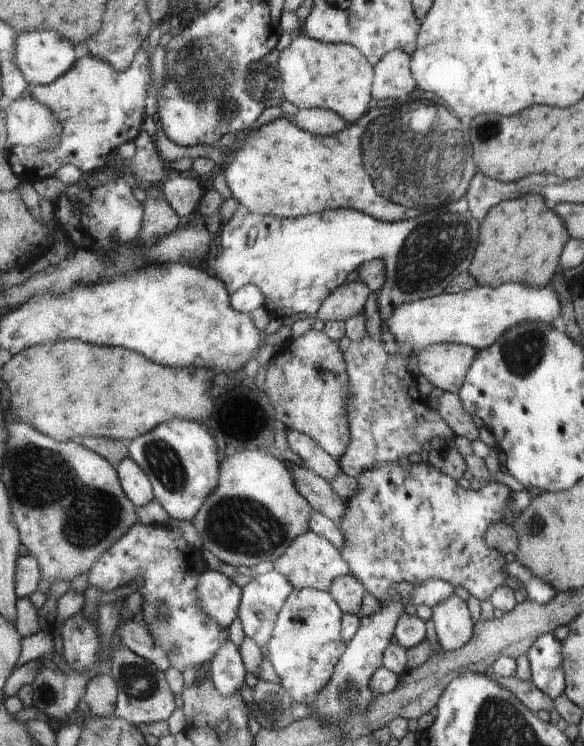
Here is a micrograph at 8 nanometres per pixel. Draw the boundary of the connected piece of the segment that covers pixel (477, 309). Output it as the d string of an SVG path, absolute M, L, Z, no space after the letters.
M508 283L498 286L498 288L490 288L490 286L482 286L482 288L474 287L469 291L461 293L447 292L435 297L410 301L394 309L392 316L388 317L385 323L398 345L411 346L416 353L434 343L463 344L464 346L473 346L476 350L482 350L492 346L494 342L504 336L514 325L520 325L526 321L542 321L552 325L556 322L556 318L560 316L560 312L561 304L558 294L556 294L556 288L538 288L520 283Z

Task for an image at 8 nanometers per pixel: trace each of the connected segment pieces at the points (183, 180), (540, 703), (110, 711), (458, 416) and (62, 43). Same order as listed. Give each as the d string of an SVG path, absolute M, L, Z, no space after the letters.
M173 170L160 187L170 206L177 210L182 218L196 212L204 194L194 177L177 170Z
M490 672L488 676L490 676L492 680L496 680L500 686L512 692L516 698L521 699L521 701L534 713L540 712L540 710L547 710L550 712L552 708L556 707L555 699L550 695L544 694L534 684L532 679L521 681L516 676L494 678L492 672Z
M99 674L85 686L85 702L96 717L114 717L117 686L110 674Z
M444 391L438 399L437 413L450 427L455 437L464 437L469 441L478 440L478 428L474 426L470 414L461 401L460 394Z
M54 32L22 34L15 54L29 84L53 83L76 64L74 46Z

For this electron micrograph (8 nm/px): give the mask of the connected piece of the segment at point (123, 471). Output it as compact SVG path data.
M126 457L117 464L116 469L118 478L121 479L122 490L125 491L136 508L146 506L154 499L150 481L137 462Z

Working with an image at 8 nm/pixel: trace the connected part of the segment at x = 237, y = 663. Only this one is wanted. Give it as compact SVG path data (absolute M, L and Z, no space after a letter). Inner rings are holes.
M229 636L210 661L210 666L208 676L223 695L239 691L245 682L247 670L244 661L239 648Z

